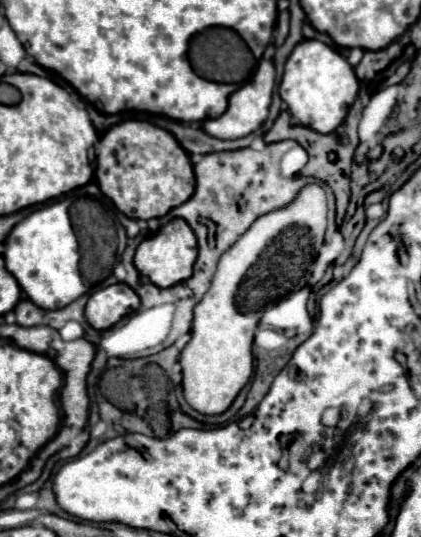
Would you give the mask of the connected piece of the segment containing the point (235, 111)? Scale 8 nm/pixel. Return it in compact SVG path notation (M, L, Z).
M261 59L253 79L249 83L245 83L241 89L237 89L229 97L229 107L221 117L207 119L203 123L203 131L209 133L211 137L217 137L217 139L239 139L239 137L245 137L245 135L257 131L263 125L263 121L267 119L267 115L269 115L273 87L275 87L275 67L273 67L271 61Z

